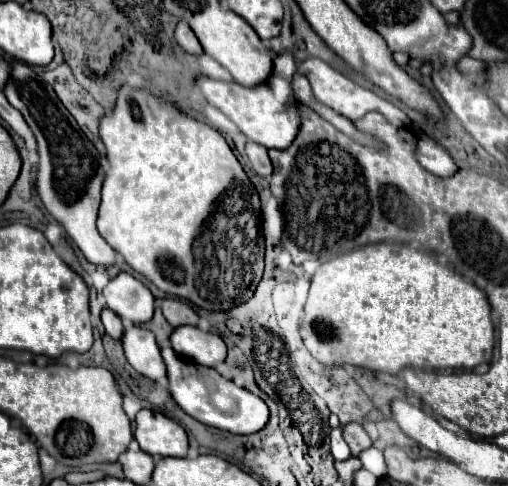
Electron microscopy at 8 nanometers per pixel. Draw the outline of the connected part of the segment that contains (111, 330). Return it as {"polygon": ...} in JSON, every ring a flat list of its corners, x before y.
{"polygon":[[102,308,102,324,106,328,106,334,110,334,112,338,120,338,122,336,122,320,118,318,118,314,114,314,110,308]]}

